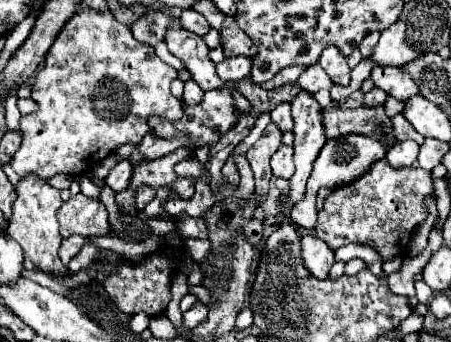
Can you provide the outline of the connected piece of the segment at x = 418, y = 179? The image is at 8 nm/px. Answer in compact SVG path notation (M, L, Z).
M378 160L372 168L358 180L334 188L320 212L316 224L316 236L324 240L330 250L344 244L368 244L372 246L384 262L396 256L408 256L408 244L414 228L422 224L428 216L424 198L434 194L431 173L422 168L394 170L386 160Z

